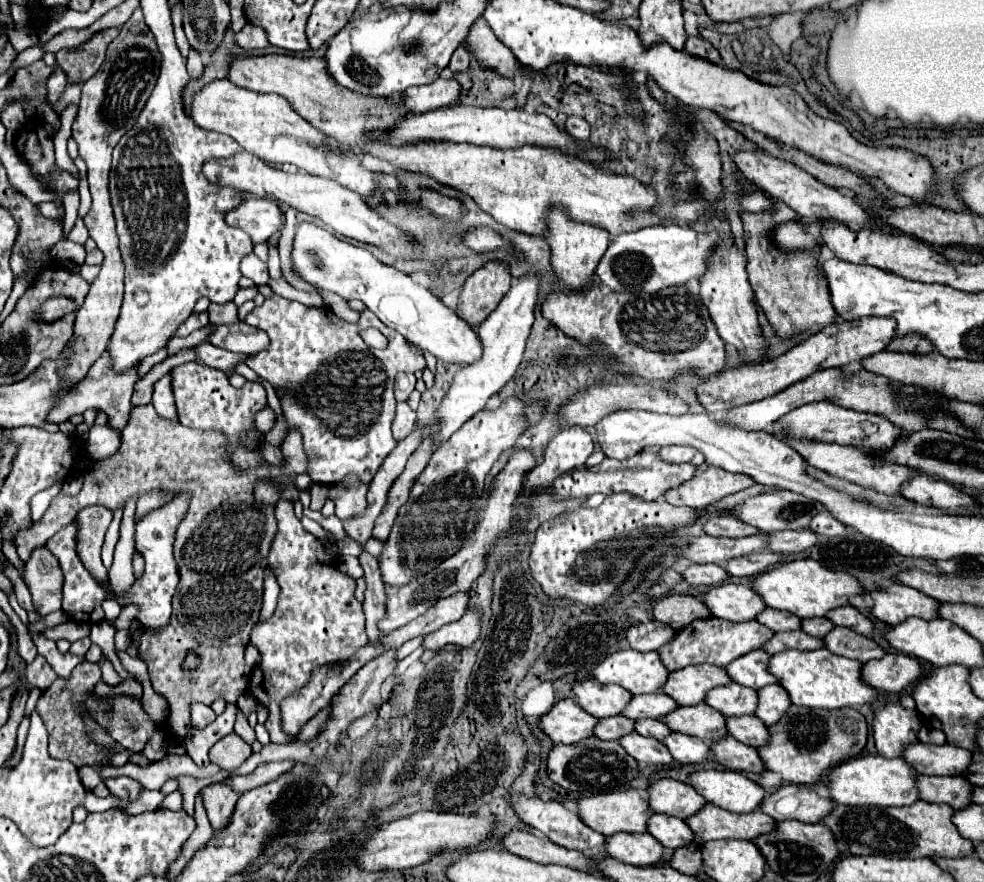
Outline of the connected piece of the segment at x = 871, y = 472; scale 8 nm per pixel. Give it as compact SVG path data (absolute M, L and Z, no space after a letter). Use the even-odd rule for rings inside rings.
M788 440L790 446L794 446L802 456L804 460L814 466L814 468L820 468L828 474L834 474L838 478L844 478L848 482L854 482L854 484L860 484L864 488L870 488L870 490L876 490L876 492L882 492L882 494L898 494L900 492L900 486L914 478L918 472L908 468L908 466L898 466L898 464L890 464L890 462L882 462L882 464L874 464L874 454L868 454L868 452L862 452L854 446L840 446L840 444L826 444L826 442L812 442L812 440Z

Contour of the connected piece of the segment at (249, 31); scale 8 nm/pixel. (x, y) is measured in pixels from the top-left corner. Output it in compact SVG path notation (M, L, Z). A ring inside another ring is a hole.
M246 24L238 34L236 34L236 42L248 52L248 50L260 50L266 48L268 42L268 34L264 32L262 26L254 26L254 24Z

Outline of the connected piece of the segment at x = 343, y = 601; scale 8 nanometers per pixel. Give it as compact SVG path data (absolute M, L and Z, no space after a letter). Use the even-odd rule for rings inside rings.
M278 500L274 506L278 532L272 540L268 554L268 568L276 576L282 592L274 616L256 626L250 634L250 644L260 652L260 664L250 672L248 694L268 710L268 720L264 722L270 740L276 744L310 742L328 722L332 704L322 708L314 718L310 718L298 734L288 734L282 730L280 702L286 696L298 694L312 676L316 666L342 664L368 644L364 632L364 610L362 602L356 600L356 580L338 570L336 554L328 550L314 534L306 532L294 514L294 504L290 500Z

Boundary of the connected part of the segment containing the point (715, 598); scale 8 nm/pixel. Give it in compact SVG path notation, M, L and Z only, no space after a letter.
M734 582L712 588L708 594L702 596L702 602L708 604L708 610L712 610L716 618L732 622L754 620L762 610L766 610L760 594L756 594L750 586Z

